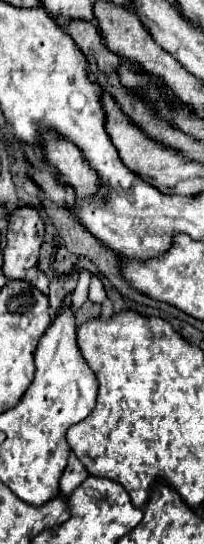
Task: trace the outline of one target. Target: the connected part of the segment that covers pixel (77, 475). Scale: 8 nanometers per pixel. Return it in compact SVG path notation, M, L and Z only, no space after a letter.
M71 453L69 455L69 463L67 463L67 469L63 471L63 477L61 477L61 495L69 497L77 485L81 485L85 479L89 477L87 469L83 467L83 463L77 461L77 457Z

